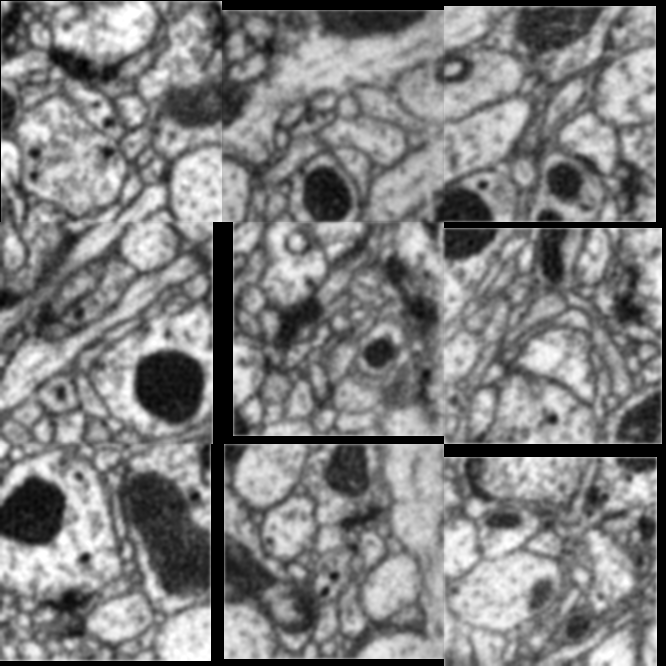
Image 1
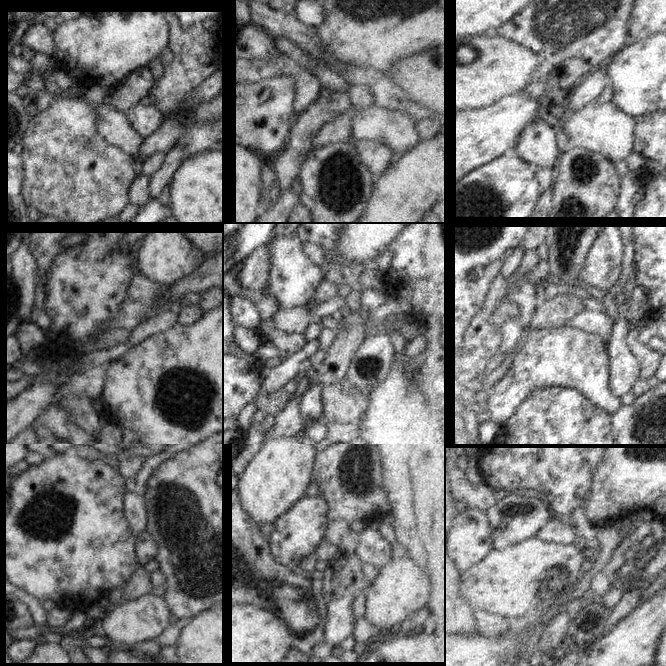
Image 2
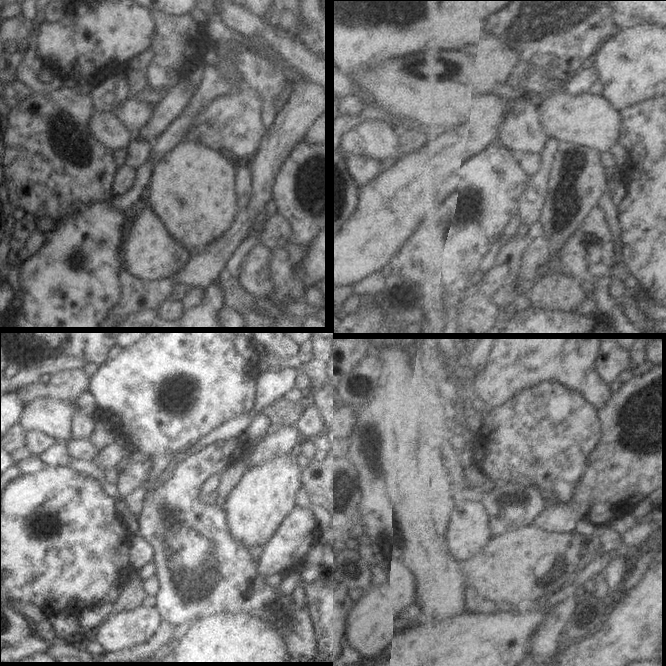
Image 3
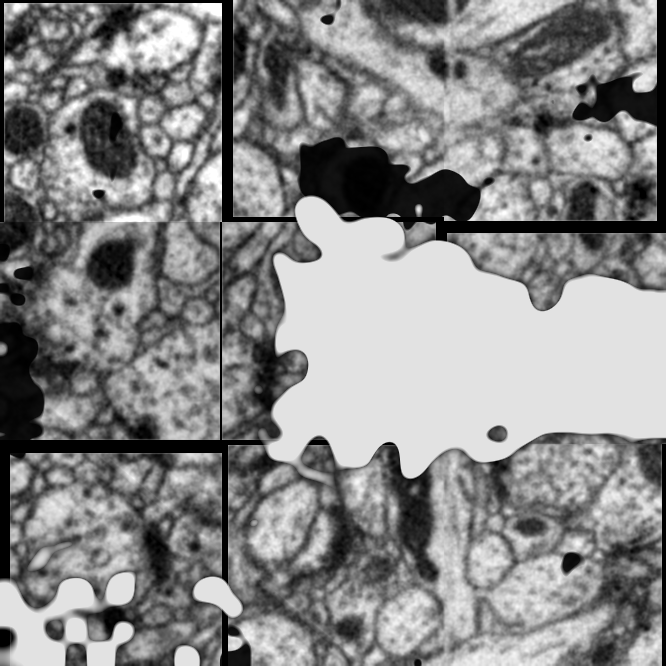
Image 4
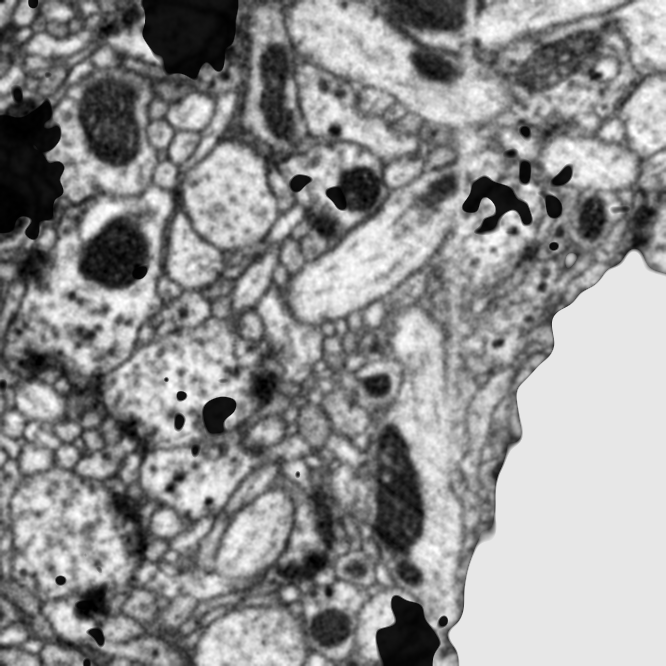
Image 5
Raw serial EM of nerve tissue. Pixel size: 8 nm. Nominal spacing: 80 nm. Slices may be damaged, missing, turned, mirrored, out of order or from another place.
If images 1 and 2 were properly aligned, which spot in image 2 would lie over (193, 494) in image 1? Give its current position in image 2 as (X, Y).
(210, 497)

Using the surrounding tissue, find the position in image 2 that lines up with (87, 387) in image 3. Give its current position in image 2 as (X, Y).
(95, 389)

